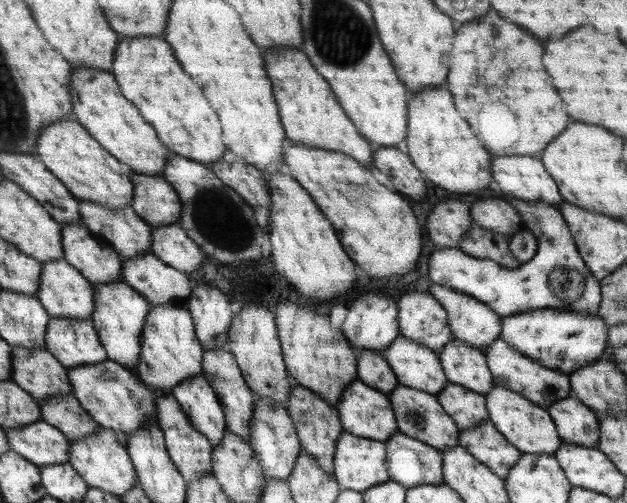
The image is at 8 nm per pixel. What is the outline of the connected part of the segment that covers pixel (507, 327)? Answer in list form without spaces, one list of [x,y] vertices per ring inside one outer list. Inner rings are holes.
[[[544,308],[502,317],[499,336],[522,356],[568,376],[576,368],[600,358],[606,346],[606,334],[608,327],[599,316]]]

